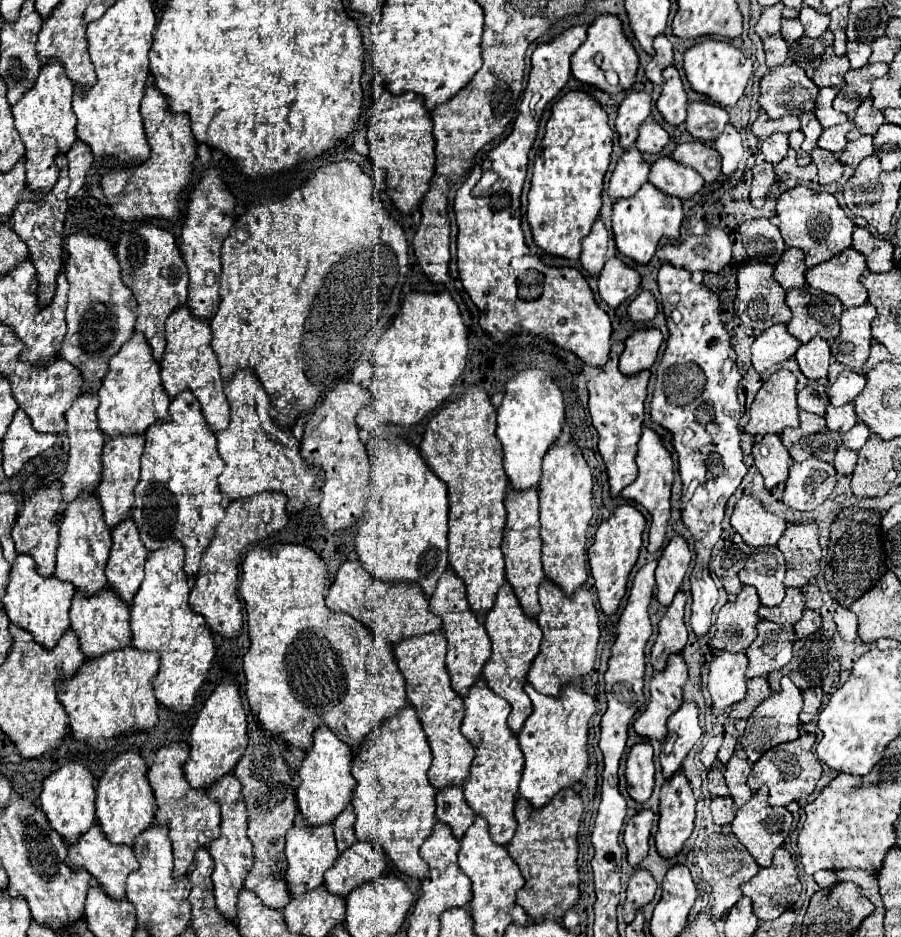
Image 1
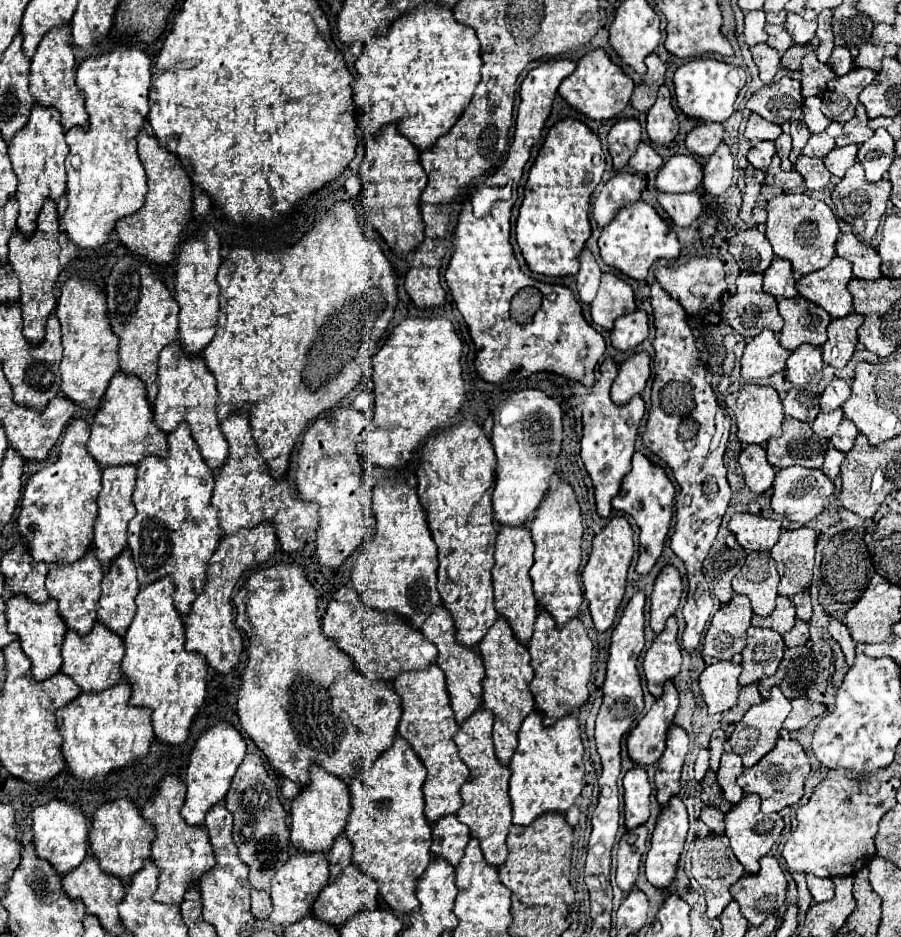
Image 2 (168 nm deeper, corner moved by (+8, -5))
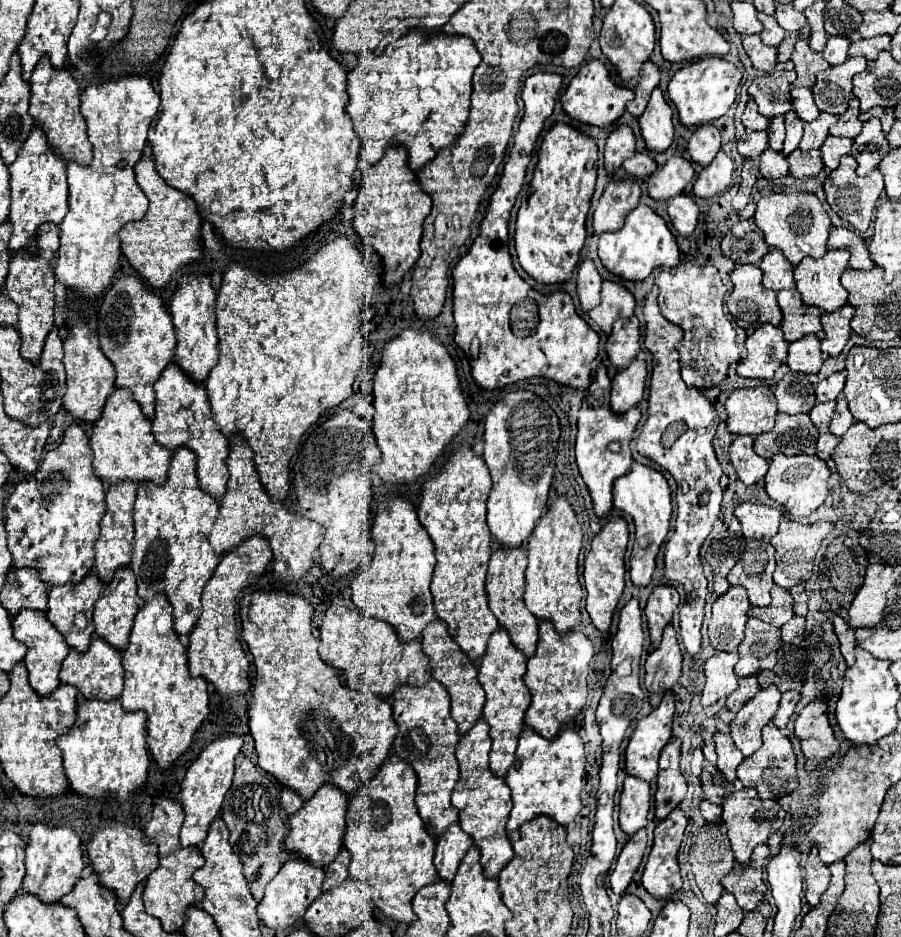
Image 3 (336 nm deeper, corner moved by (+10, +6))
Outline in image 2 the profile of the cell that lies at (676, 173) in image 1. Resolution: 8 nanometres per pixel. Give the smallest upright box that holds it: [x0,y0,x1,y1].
[657,193,701,227]

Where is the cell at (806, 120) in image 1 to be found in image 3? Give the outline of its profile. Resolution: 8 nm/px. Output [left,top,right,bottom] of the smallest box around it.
[783,112,803,156]

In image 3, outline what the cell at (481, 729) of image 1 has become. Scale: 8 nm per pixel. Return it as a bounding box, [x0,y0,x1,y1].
[451,718,515,878]

